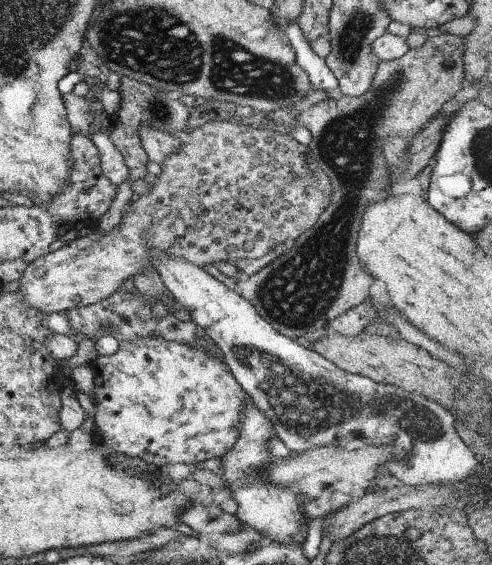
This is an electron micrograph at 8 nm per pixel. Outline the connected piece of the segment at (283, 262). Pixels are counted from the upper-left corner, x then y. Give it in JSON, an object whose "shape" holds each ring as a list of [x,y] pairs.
{"shape":[[[450,34],[427,37],[420,48],[409,48],[400,58],[391,61],[379,61],[371,87],[363,95],[353,97],[335,94],[334,97],[304,105],[295,111],[295,121],[312,134],[308,144],[312,158],[318,158],[318,168],[332,182],[330,204],[318,215],[316,224],[296,238],[294,246],[286,254],[278,255],[250,278],[236,282],[238,294],[252,304],[258,316],[284,337],[293,340],[306,331],[321,328],[328,330],[330,320],[369,298],[368,288],[374,282],[374,277],[361,267],[355,249],[360,219],[369,204],[394,196],[399,188],[392,184],[391,166],[383,155],[383,148],[381,149],[383,141],[394,137],[412,138],[453,100],[454,94],[461,88],[461,78],[464,76],[463,41],[463,37]]]}

